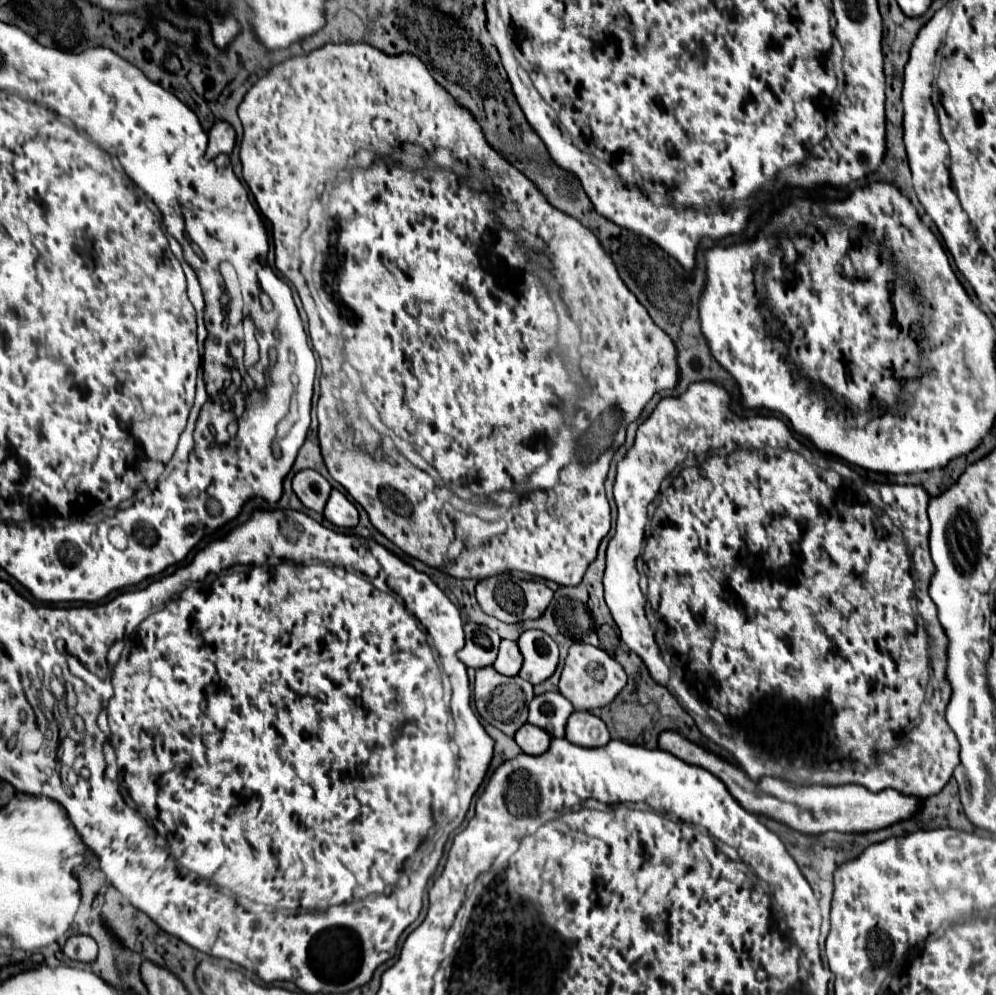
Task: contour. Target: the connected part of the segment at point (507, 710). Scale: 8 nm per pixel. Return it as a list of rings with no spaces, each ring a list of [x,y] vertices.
[[[483,667],[483,669],[477,669],[477,679],[475,679],[475,705],[477,705],[477,711],[479,715],[491,723],[493,727],[501,729],[505,735],[513,737],[515,731],[519,727],[523,727],[527,723],[527,709],[529,709],[529,703],[531,699],[535,697],[533,695],[533,685],[527,683],[525,679],[521,677],[505,677],[505,675],[499,675],[493,667]]]

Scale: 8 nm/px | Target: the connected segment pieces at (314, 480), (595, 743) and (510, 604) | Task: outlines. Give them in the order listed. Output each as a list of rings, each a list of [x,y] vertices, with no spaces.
[[[303,469],[293,477],[293,491],[301,499],[301,503],[317,513],[325,509],[325,503],[331,493],[329,481],[317,473],[315,469]]]
[[[575,711],[571,715],[565,737],[579,747],[603,747],[611,741],[603,719],[589,711]]]
[[[501,573],[501,575],[479,581],[475,591],[477,591],[479,607],[487,615],[493,615],[493,617],[501,619],[503,623],[519,623],[519,621],[527,621],[527,619],[539,619],[553,599],[553,591],[545,583],[517,579],[509,573]]]

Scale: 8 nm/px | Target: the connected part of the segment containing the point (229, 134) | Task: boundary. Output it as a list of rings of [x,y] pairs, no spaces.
[[[217,121],[209,131],[209,149],[207,149],[207,153],[211,157],[221,155],[221,153],[231,155],[233,145],[235,145],[235,129],[227,121]]]

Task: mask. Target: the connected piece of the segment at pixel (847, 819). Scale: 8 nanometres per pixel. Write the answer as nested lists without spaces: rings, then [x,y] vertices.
[[[663,731],[659,735],[659,747],[673,753],[677,759],[703,767],[715,777],[719,777],[727,789],[735,795],[735,799],[751,813],[767,815],[775,821],[781,821],[801,833],[819,835],[825,831],[841,831],[841,833],[863,833],[863,831],[875,831],[885,829],[893,823],[901,823],[903,819],[915,817],[921,807],[923,799],[917,795],[903,795],[893,789],[883,789],[879,793],[867,791],[859,785],[843,785],[843,787],[823,787],[823,785],[809,785],[809,787],[797,787],[793,783],[775,779],[775,777],[763,777],[759,783],[753,783],[739,767],[733,767],[725,759],[717,757],[715,753],[691,743],[677,731]]]

